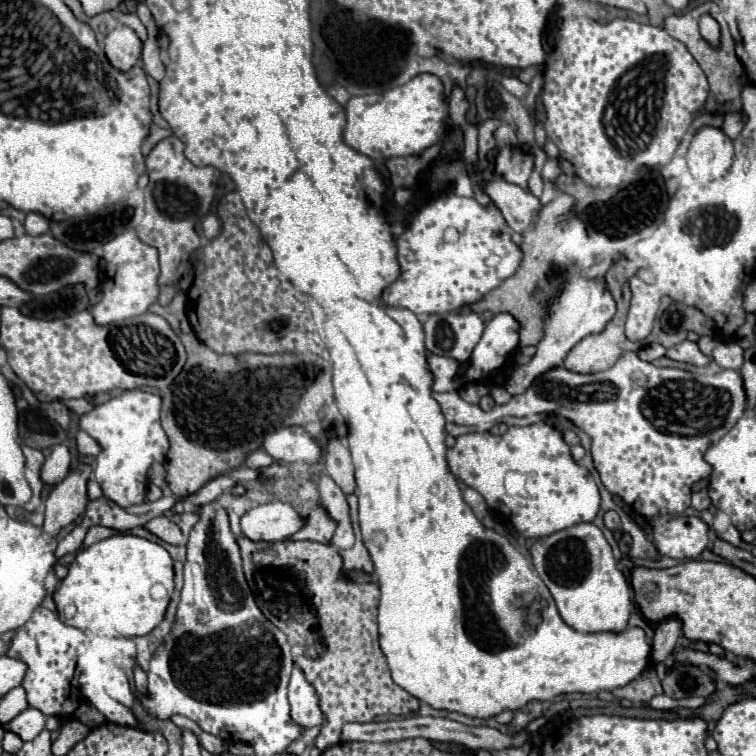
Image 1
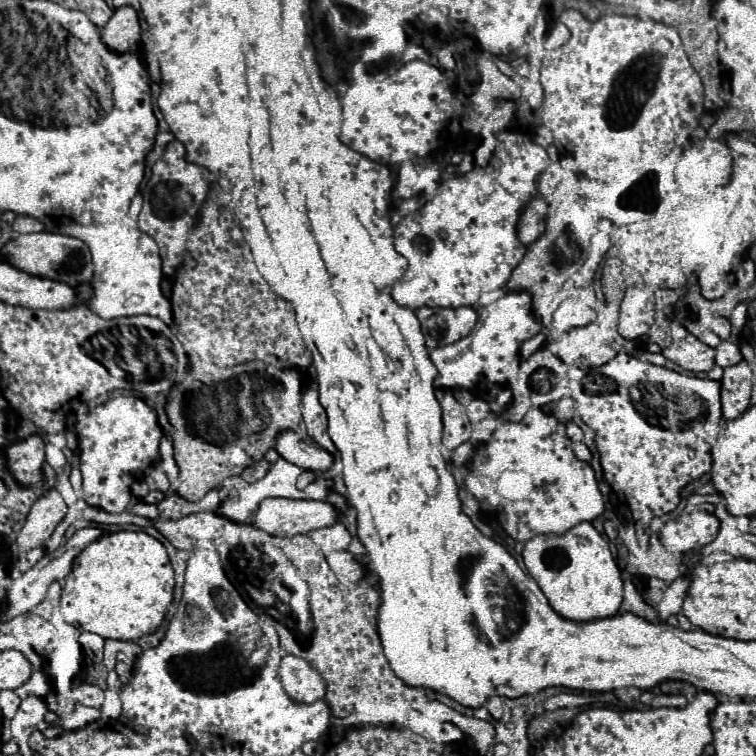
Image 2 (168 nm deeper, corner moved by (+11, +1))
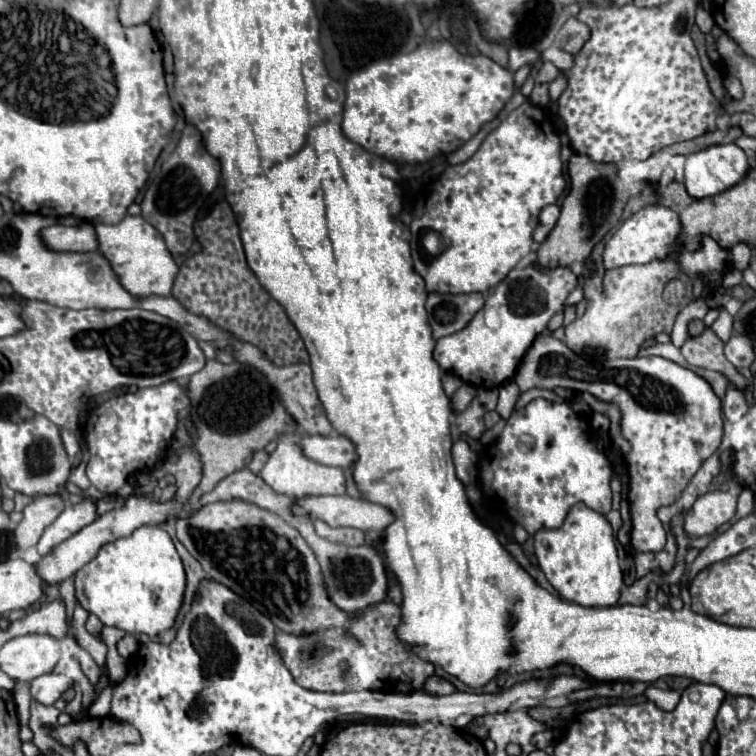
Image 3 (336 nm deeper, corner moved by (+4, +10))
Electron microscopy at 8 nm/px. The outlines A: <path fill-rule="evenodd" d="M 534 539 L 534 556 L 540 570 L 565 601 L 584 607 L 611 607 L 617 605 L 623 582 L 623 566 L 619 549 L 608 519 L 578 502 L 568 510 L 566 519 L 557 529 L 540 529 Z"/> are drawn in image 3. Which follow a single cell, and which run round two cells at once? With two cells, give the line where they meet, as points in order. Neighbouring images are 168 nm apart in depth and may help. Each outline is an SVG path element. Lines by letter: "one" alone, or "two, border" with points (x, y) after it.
A: one

